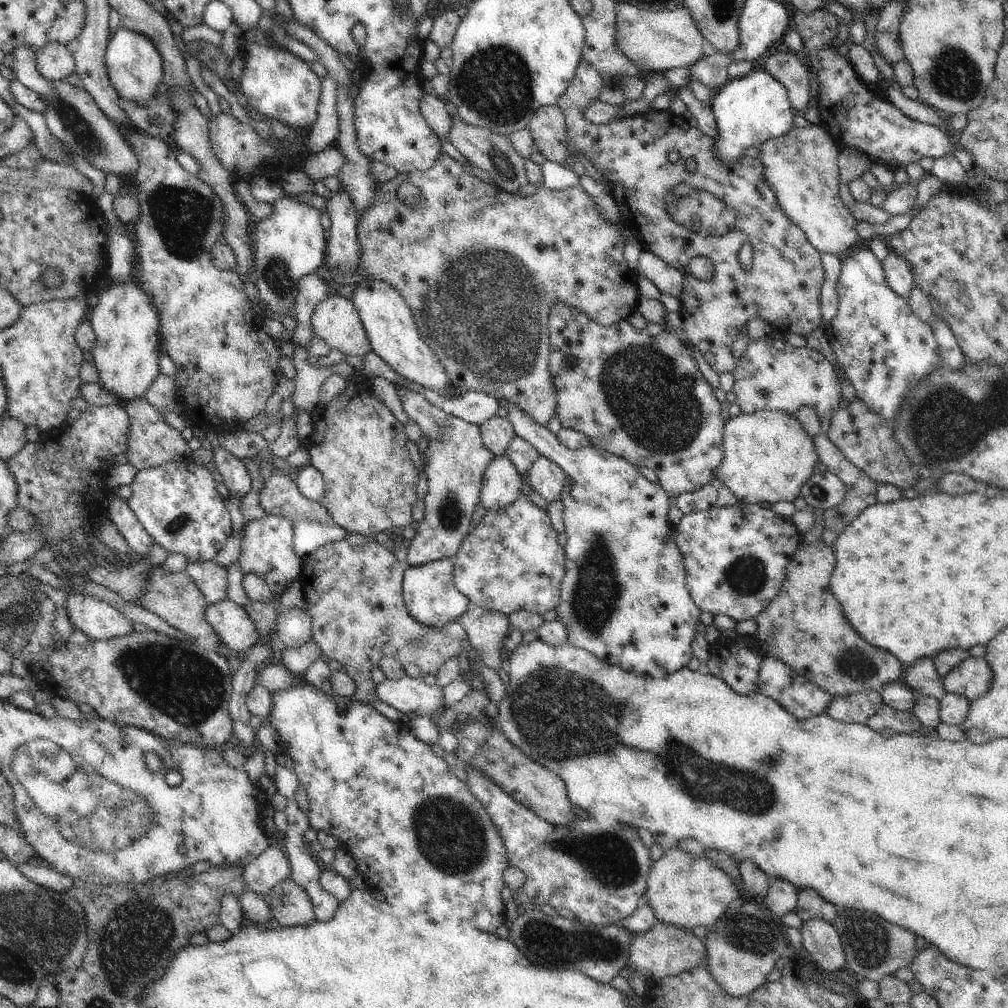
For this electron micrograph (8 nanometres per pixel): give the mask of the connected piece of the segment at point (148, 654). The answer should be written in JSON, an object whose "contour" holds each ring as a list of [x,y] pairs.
{"contour":[[[74,629],[61,647],[54,649],[48,655],[48,658],[32,663],[28,668],[30,676],[35,683],[50,695],[70,699],[79,704],[86,702],[92,706],[94,712],[98,713],[103,719],[112,721],[113,723],[122,726],[136,726],[166,740],[172,739],[181,743],[192,743],[211,749],[223,748],[228,741],[234,740],[233,720],[229,713],[229,700],[233,689],[233,675],[228,667],[226,658],[220,656],[218,652],[210,650],[210,648],[203,648],[199,642],[178,639],[156,631],[147,630],[142,632],[135,629],[126,636],[114,637],[110,640],[92,640],[81,630]]]}

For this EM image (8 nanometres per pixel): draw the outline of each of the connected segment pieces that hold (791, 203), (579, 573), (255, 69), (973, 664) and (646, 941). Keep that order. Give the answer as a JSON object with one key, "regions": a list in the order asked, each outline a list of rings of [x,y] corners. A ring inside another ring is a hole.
{"regions":[[[[822,124],[794,126],[790,132],[781,137],[763,142],[758,149],[756,158],[763,164],[763,177],[776,195],[780,208],[796,226],[803,230],[808,242],[814,248],[821,253],[832,253],[840,258],[847,254],[850,247],[864,243],[856,233],[857,218],[838,195],[838,184],[841,183],[838,173],[838,154],[841,148]]],[[[507,401],[498,402],[502,408],[508,409],[507,418],[512,423],[515,433],[530,442],[541,456],[548,457],[555,463],[558,463],[558,466],[565,470],[569,483],[572,484],[570,495],[561,500],[563,502],[564,528],[567,534],[567,543],[565,544],[566,572],[561,584],[561,601],[556,608],[558,621],[562,621],[568,631],[567,644],[588,651],[600,660],[606,660],[610,664],[621,666],[624,670],[630,670],[631,673],[638,676],[645,674],[654,676],[654,678],[666,678],[669,674],[674,674],[674,672],[678,672],[681,668],[686,667],[693,657],[691,649],[692,639],[696,632],[702,629],[700,623],[702,610],[696,606],[686,586],[683,556],[679,551],[678,545],[674,542],[674,527],[668,519],[668,510],[670,510],[670,504],[668,504],[669,496],[659,484],[648,481],[638,468],[630,464],[625,458],[598,447],[580,447],[576,450],[566,448],[566,446],[558,442],[556,434],[552,433],[547,427],[540,426],[537,422],[534,422],[526,413],[520,410],[517,404],[508,403]]],[[[250,43],[243,57],[245,67],[240,77],[240,96],[245,106],[250,105],[266,118],[279,120],[294,130],[312,129],[318,118],[323,80],[310,69],[310,65],[290,51],[258,43]]],[[[968,657],[941,679],[946,693],[959,694],[969,701],[980,698],[993,682],[984,657]]],[[[657,921],[649,931],[635,934],[631,944],[631,959],[628,966],[631,966],[635,972],[647,980],[652,980],[654,977],[666,978],[692,970],[694,967],[706,967],[707,948],[694,935],[692,929]]]]}

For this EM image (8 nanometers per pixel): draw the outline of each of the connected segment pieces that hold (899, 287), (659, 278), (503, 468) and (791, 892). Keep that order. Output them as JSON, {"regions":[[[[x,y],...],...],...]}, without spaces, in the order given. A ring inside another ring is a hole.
{"regions":[[[[890,250],[883,260],[883,269],[886,284],[898,296],[908,300],[914,286],[914,277],[909,260],[906,260],[906,257],[900,256],[897,252]]],[[[643,250],[639,256],[639,270],[636,276],[646,276],[652,280],[661,293],[680,298],[684,290],[685,274],[670,266],[663,258],[650,251]]],[[[504,453],[487,466],[481,482],[480,504],[488,511],[511,505],[519,495],[523,476]]],[[[774,878],[772,882],[769,882],[768,890],[763,896],[761,904],[780,920],[781,916],[795,910],[797,905],[796,888],[782,878]]]]}

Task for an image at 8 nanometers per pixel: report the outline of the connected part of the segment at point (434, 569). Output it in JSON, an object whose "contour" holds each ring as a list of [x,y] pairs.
{"contour":[[[455,557],[438,559],[420,566],[408,565],[403,576],[403,599],[408,607],[409,613],[423,625],[442,628],[446,623],[456,621],[462,613],[465,613],[471,606],[468,597],[462,594],[454,584],[453,566]]]}

